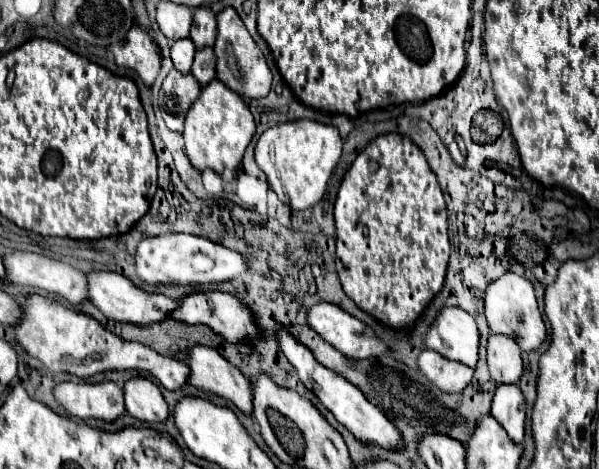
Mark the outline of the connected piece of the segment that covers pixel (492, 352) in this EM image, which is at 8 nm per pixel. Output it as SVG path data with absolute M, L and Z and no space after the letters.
M491 335L487 345L487 365L491 379L501 383L517 383L521 377L521 349L509 335Z

